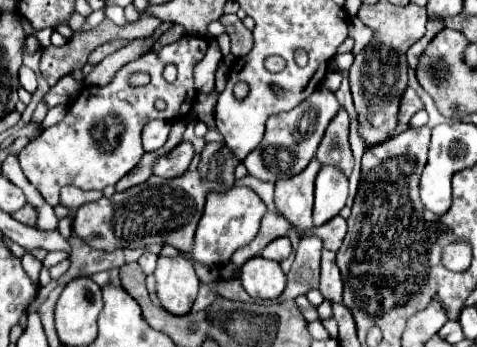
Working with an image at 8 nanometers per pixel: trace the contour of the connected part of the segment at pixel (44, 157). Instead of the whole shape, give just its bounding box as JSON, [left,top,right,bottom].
[19,35,209,207]

